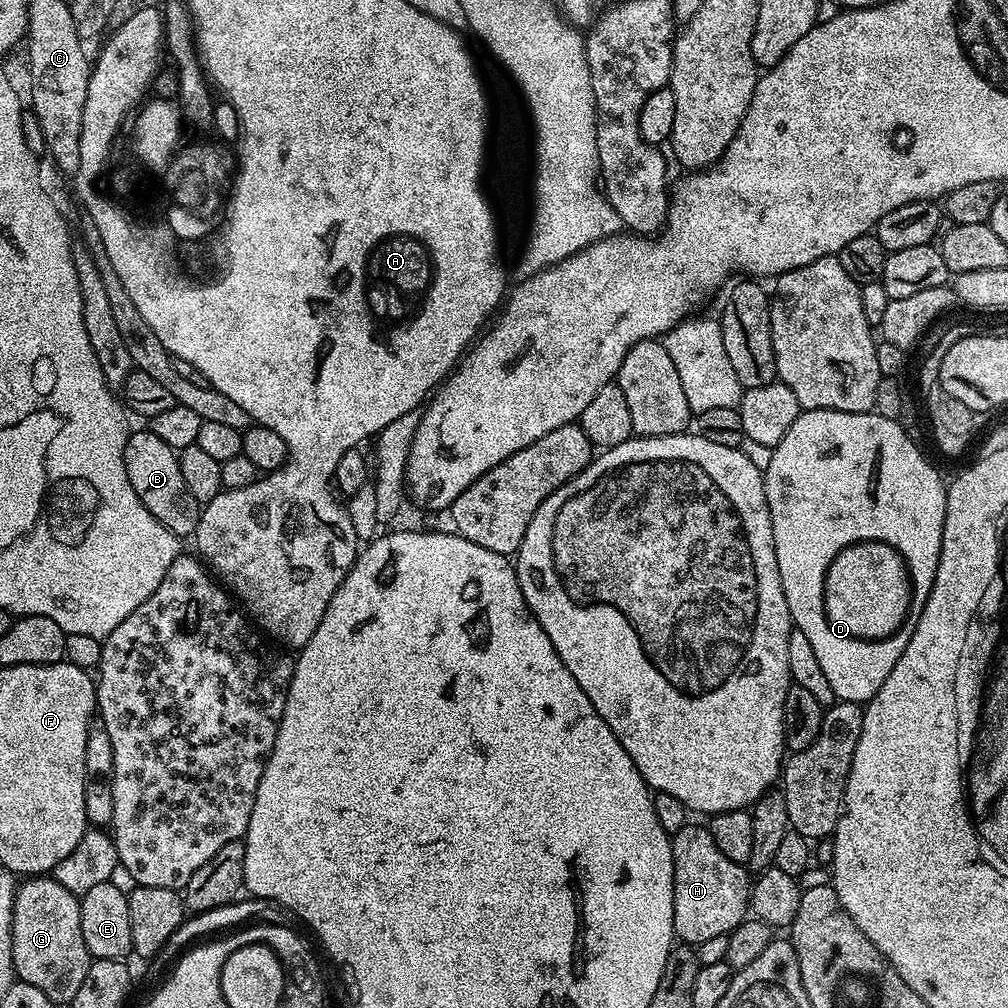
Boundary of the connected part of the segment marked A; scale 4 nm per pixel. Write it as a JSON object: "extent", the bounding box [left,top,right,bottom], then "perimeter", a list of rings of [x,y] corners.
{"extent":[358,232,436,340],"perimeter":[[[384,232],[384,236],[376,236],[372,244],[368,244],[368,252],[364,252],[366,262],[360,268],[360,296],[362,306],[358,311],[368,315],[370,334],[376,340],[392,336],[392,332],[412,329],[412,324],[424,316],[424,308],[428,308],[428,300],[432,300],[432,288],[436,288],[436,252],[432,252],[432,244],[420,236],[420,232]]]}

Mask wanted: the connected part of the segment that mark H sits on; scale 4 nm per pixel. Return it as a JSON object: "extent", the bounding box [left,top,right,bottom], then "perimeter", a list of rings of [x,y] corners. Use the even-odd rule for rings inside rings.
{"extent":[671,822,750,946],"perimeter":[[[689,822],[671,837],[674,858],[674,930],[677,941],[699,946],[710,938],[727,936],[734,931],[750,912],[750,872],[745,865],[730,862],[709,834],[703,823]]]}

